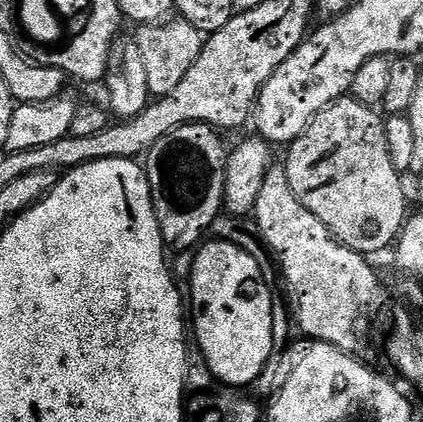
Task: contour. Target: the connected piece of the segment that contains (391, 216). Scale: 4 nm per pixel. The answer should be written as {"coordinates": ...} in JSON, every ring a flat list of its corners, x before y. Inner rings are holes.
{"coordinates":[[345,96,338,99,337,102,331,102,325,110,312,117,312,122,302,132,302,136,298,136,287,147,288,159,283,159,282,162,286,176,290,180,290,188,294,188,294,196,298,196,298,200,302,200,302,204,306,208,310,208,310,212,314,212,314,216,318,216,318,220,322,220,322,224,326,224,326,228,341,244,365,256,373,256,372,254,386,249,388,245,389,249,399,239,400,232,403,230,406,221,406,213,404,214,404,186,400,183,402,174,401,171,394,168,394,160,390,160,390,148,386,144,384,124,385,119,373,107,362,104,357,98]]}

